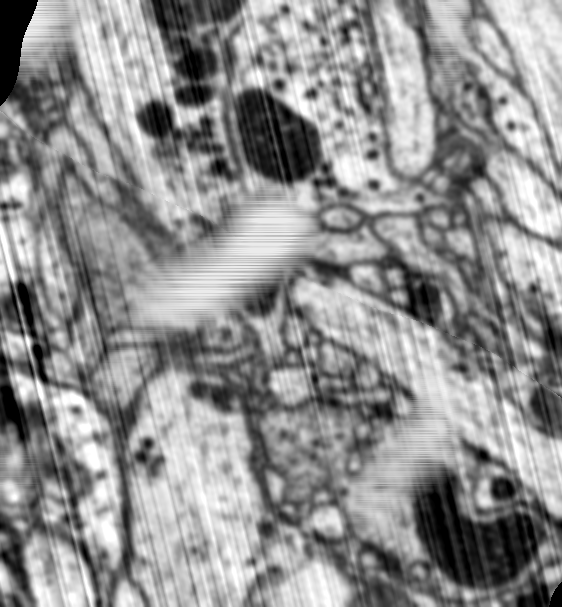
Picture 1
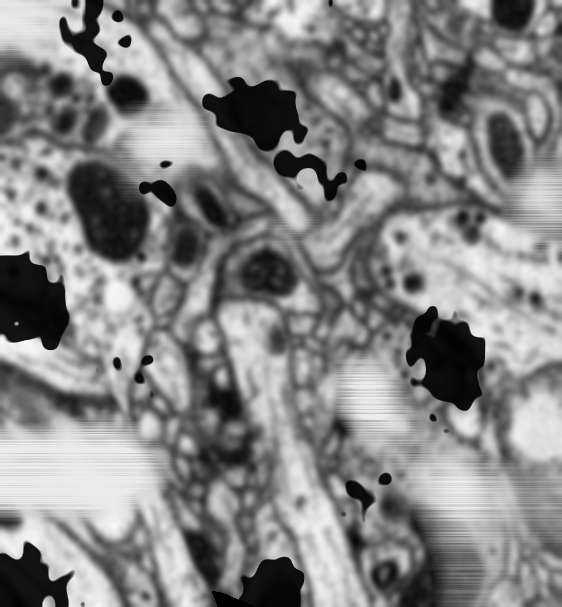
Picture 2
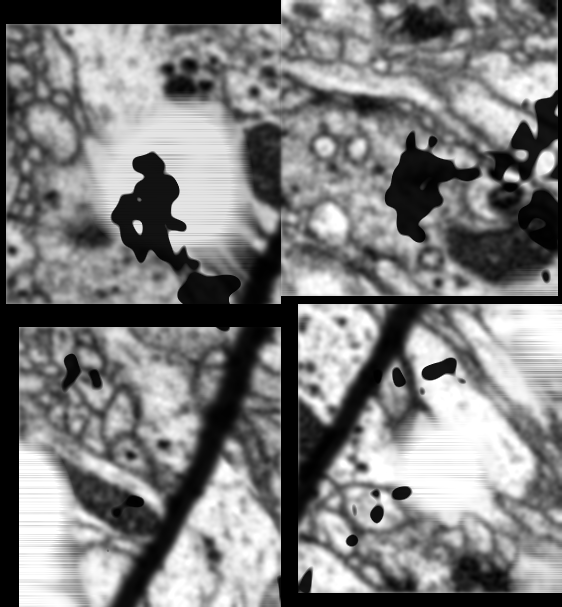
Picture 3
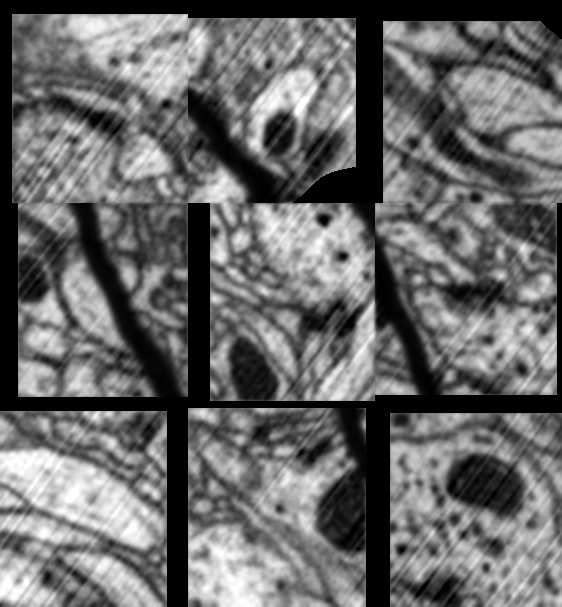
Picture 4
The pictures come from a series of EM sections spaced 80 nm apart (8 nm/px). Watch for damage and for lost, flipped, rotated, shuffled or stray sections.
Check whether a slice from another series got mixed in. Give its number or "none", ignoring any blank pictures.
none

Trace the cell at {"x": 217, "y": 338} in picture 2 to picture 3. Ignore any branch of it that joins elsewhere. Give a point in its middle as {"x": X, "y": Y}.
{"x": 336, "y": 529}

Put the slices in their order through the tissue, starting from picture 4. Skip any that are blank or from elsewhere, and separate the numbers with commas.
4, 3, 2, 1

